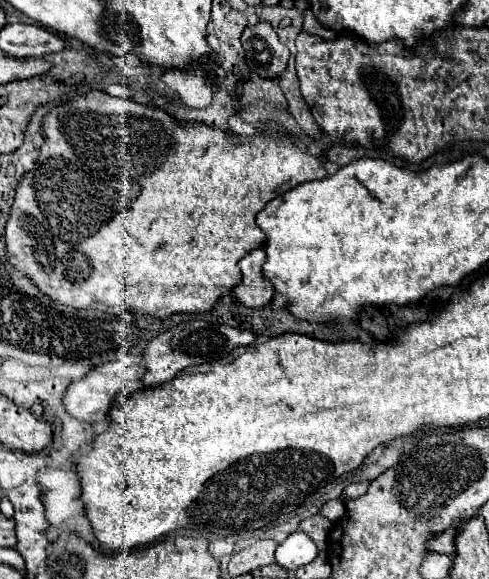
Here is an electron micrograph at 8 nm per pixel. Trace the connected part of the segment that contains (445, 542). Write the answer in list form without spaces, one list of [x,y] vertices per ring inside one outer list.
[[[448,529],[446,533],[440,533],[438,537],[434,537],[434,541],[430,541],[430,549],[436,553],[444,553],[454,557],[454,539],[458,535],[458,529]]]

